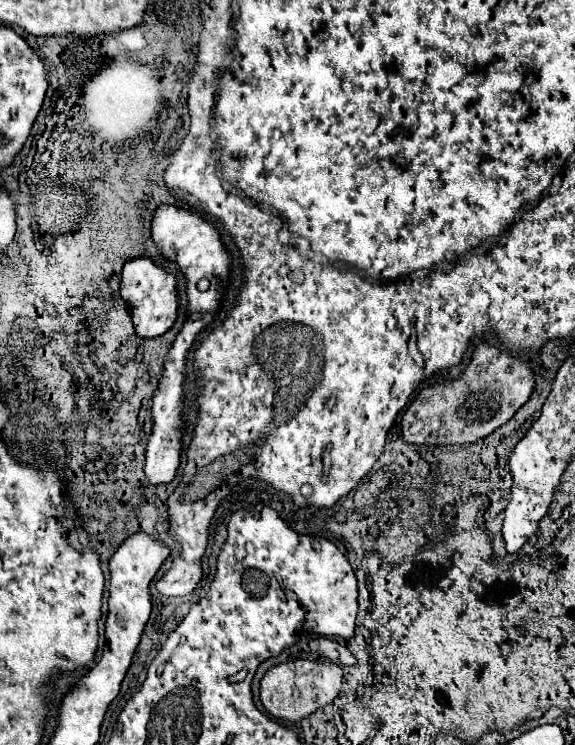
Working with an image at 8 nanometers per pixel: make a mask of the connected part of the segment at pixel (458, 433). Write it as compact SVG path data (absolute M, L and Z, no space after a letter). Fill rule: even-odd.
M479 344L473 352L473 360L472 352L472 347L469 347L461 363L449 368L447 373L450 374L451 382L425 388L411 402L401 420L405 442L433 446L477 442L503 426L529 400L535 388L529 366L511 354L503 354L491 344ZM457 377L459 380L452 380Z

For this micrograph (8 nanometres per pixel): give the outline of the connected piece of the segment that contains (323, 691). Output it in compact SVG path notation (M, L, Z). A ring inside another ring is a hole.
M300 658L285 662L285 664L273 666L265 672L265 676L261 680L261 702L273 718L297 722L305 716L313 714L317 708L333 702L341 690L342 678L341 666L333 664L331 660L317 662Z

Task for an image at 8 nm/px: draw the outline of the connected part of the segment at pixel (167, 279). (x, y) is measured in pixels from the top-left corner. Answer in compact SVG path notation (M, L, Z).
M135 258L123 266L119 292L125 304L129 306L135 332L141 338L157 338L173 326L177 318L177 282L171 274L167 274L149 258Z

